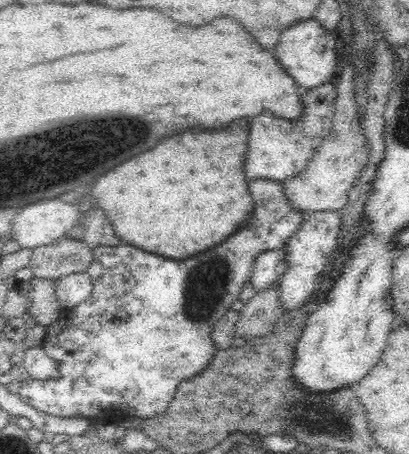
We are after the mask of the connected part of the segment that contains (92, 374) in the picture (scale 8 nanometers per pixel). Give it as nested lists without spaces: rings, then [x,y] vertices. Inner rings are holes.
[[[254,181],[250,183],[250,195],[254,209],[244,227],[222,245],[218,243],[218,247],[210,247],[198,255],[173,260],[126,243],[116,247],[98,246],[92,251],[93,257],[102,264],[104,274],[93,281],[93,291],[86,301],[76,308],[68,308],[68,313],[64,313],[58,323],[47,327],[48,335],[41,345],[46,356],[56,362],[58,376],[43,380],[22,376],[18,394],[23,403],[58,418],[101,418],[100,411],[110,417],[110,409],[118,411],[118,415],[133,415],[143,421],[164,416],[176,387],[204,371],[218,351],[211,337],[212,329],[238,300],[251,277],[256,256],[284,247],[307,216],[306,212],[290,206],[281,182]]]

